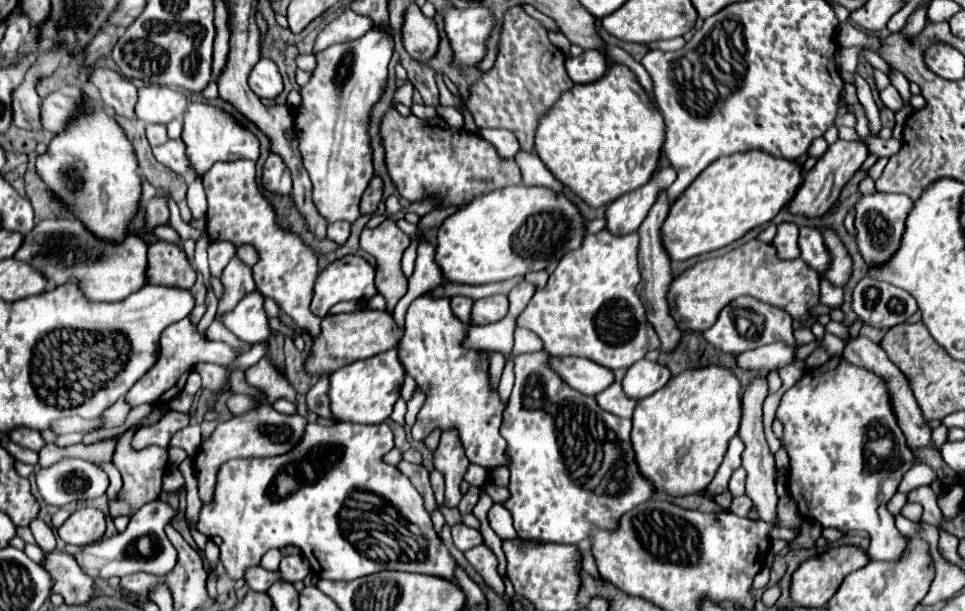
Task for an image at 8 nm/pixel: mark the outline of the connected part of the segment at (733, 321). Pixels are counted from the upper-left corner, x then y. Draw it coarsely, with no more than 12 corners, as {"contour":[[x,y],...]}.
{"contour":[[751,297],[733,299],[703,337],[723,353],[795,345],[793,319]]}

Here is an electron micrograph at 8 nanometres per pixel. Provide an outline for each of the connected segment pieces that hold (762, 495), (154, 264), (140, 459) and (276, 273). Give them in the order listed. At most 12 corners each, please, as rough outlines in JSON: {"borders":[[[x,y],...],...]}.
{"borders":[[[767,379],[743,393],[747,497],[759,519],[777,509],[775,459],[763,433]],[[149,245],[149,283],[191,289],[195,269],[181,247]],[[129,429],[113,465],[123,477],[123,501],[111,517],[131,515],[161,493],[167,449],[133,449]],[[255,161],[203,177],[209,241],[251,245],[257,291],[311,337],[319,267],[277,221]]]}

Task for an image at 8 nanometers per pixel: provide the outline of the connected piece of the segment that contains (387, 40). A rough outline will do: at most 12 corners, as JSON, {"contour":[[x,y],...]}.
{"contour":[[389,27],[317,53],[295,133],[313,201],[355,221]]}

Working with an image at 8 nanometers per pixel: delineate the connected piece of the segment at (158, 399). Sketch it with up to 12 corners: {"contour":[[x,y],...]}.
{"contour":[[191,317],[161,333],[159,361],[125,395],[131,407],[169,403],[199,361],[237,353],[209,341]]}

